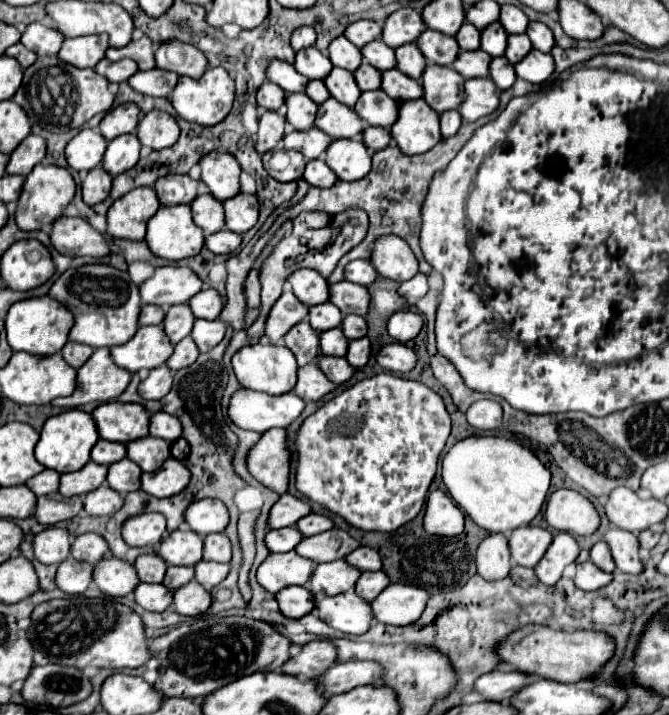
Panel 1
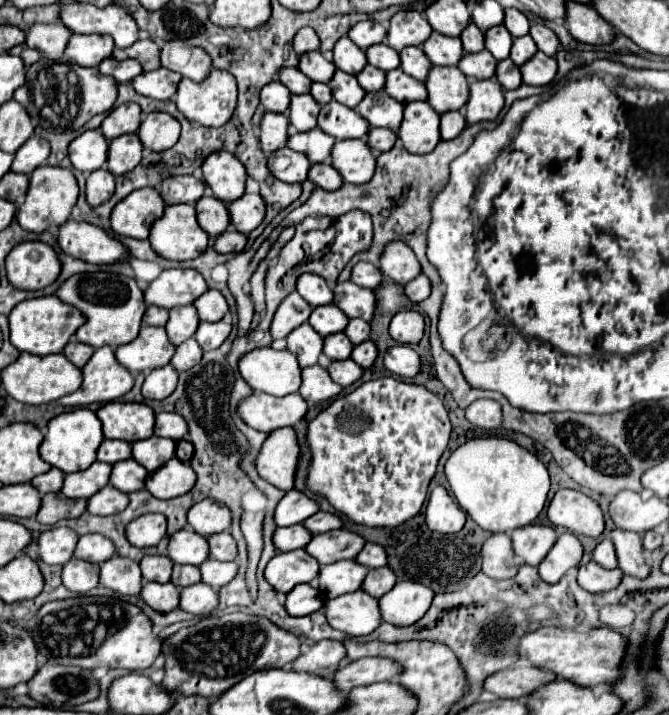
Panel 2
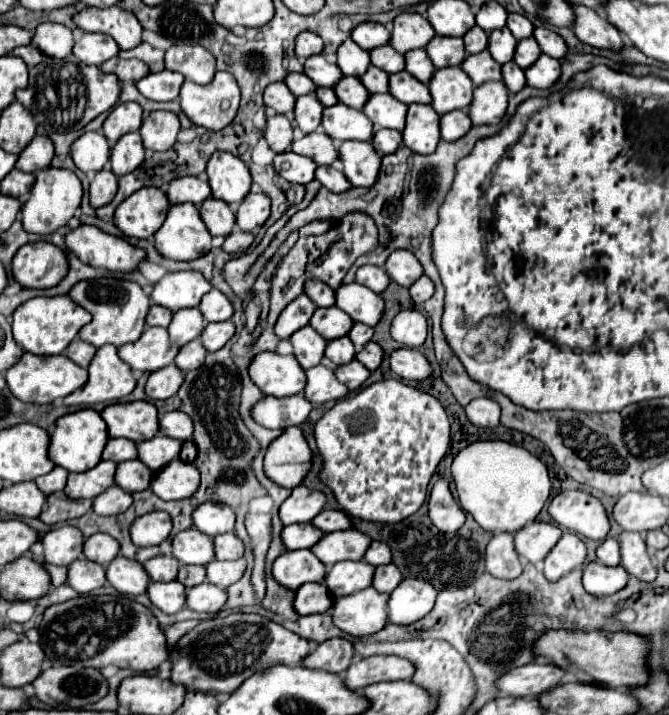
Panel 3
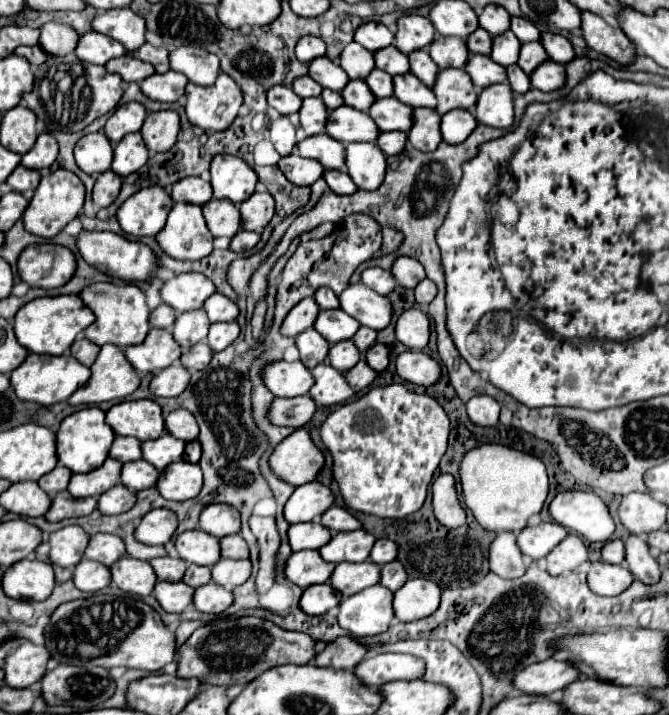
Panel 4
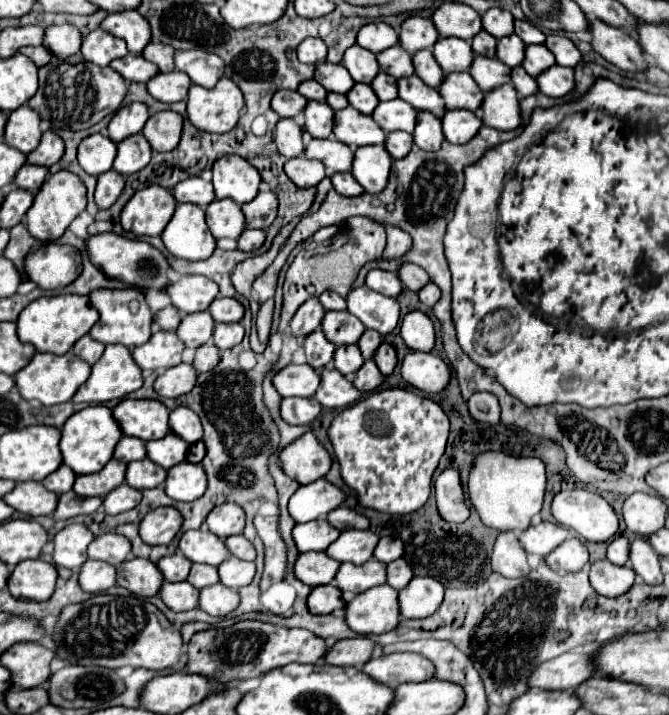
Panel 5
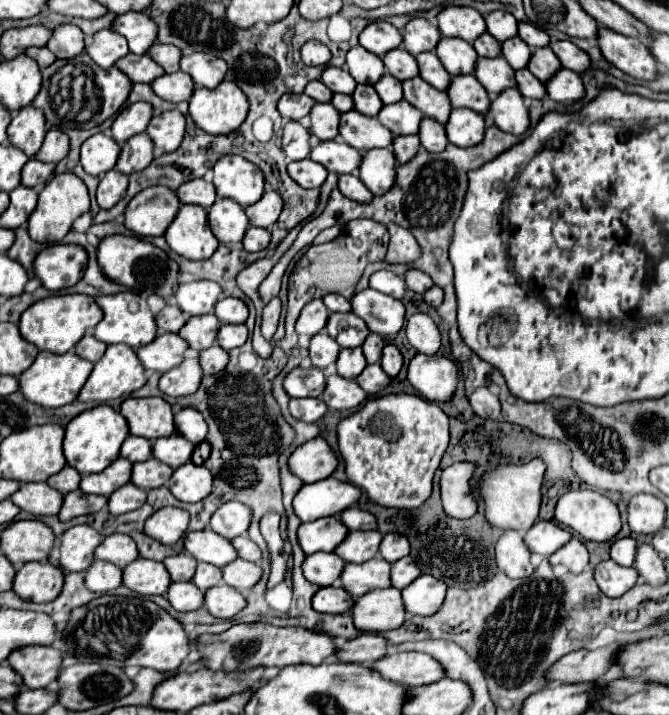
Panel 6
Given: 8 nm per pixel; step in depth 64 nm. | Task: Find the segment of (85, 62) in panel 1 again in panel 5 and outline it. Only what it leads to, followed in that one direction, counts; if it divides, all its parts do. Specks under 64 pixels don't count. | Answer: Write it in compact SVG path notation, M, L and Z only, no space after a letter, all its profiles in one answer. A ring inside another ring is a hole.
M98 28L84 38L82 54L92 64L108 66L112 60L126 56L128 50L126 50L126 42L122 38L110 36L106 30Z

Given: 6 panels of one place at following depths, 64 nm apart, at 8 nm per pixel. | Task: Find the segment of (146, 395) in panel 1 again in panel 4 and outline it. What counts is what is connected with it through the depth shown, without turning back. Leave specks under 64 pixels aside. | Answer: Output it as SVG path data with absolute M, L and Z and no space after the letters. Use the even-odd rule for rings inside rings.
M172 364L156 374L150 382L150 392L154 396L180 396L190 382L190 372L182 364Z

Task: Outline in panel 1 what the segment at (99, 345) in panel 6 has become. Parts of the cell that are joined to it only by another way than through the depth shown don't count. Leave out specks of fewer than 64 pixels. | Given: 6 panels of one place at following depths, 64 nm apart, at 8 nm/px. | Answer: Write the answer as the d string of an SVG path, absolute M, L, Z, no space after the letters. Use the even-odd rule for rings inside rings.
M66 342L66 346L62 348L64 360L76 370L90 358L92 352L94 352L94 348L86 346L86 344L78 344L78 342Z

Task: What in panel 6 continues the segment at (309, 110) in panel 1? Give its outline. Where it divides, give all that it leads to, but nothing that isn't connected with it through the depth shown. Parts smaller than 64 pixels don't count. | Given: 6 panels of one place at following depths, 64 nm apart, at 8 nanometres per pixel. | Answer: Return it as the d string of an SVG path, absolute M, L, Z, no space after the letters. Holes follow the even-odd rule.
M316 104L310 112L310 120L310 132L316 134L320 140L334 140L338 136L340 112L332 104Z

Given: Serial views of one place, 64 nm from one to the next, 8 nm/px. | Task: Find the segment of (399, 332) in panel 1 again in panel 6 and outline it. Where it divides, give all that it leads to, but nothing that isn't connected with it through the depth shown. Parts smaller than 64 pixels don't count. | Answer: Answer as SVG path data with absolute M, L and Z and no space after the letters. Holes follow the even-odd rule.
M414 314L408 318L406 336L408 336L408 342L420 354L436 354L442 344L442 336L440 336L438 326L426 314Z

